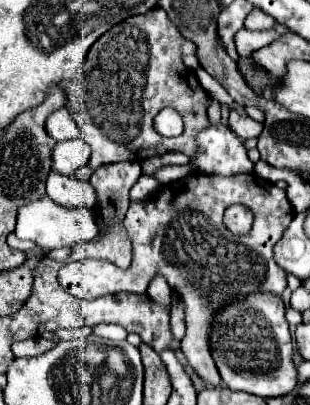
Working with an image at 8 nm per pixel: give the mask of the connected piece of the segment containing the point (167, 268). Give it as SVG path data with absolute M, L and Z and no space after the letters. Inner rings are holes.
M190 172L178 182L164 184L150 198L130 204L124 224L134 244L134 258L128 270L118 271L108 261L87 258L64 264L58 280L76 298L92 300L122 290L144 294L154 276L164 276L184 304L186 334L182 338L182 352L204 382L218 386L222 378L210 354L214 318L220 310L250 292L268 292L274 296L284 292L286 274L274 260L274 244L282 238L292 218L294 208L286 192L256 174L220 176ZM232 204L244 204L252 210L254 222L248 234L234 234L224 226L224 210Z

